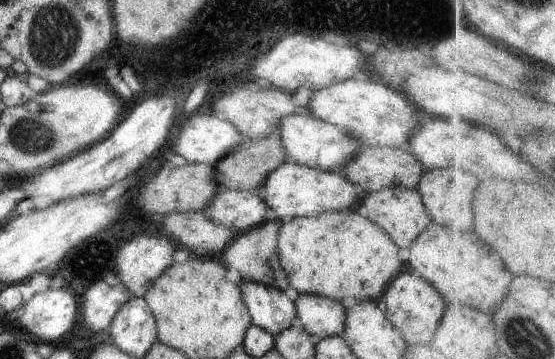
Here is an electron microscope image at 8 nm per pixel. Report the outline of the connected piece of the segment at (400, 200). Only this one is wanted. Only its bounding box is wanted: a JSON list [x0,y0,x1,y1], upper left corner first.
[359,187,432,250]

